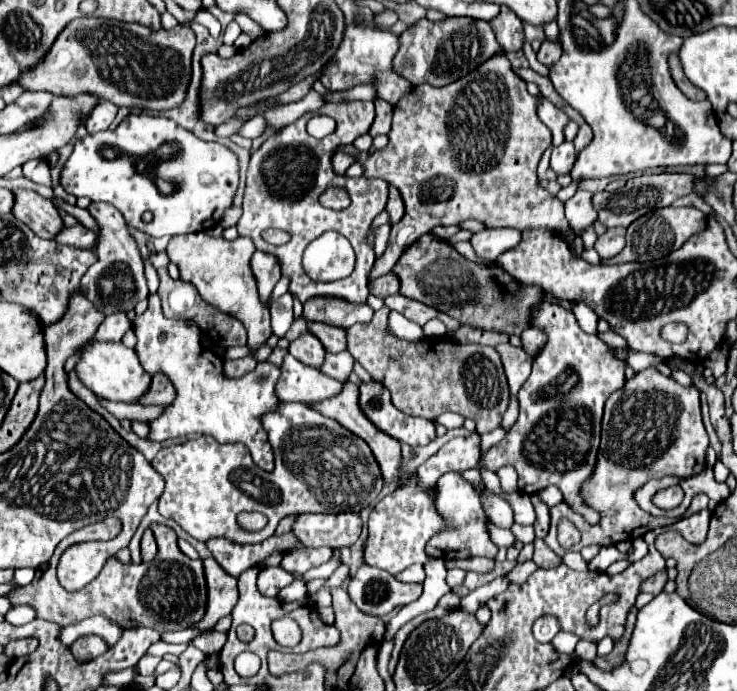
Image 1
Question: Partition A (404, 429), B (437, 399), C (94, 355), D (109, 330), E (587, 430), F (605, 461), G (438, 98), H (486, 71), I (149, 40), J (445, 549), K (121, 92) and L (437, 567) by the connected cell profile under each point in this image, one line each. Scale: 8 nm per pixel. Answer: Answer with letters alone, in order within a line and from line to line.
A
B
C
D
E
F
G H
I K
J
L

